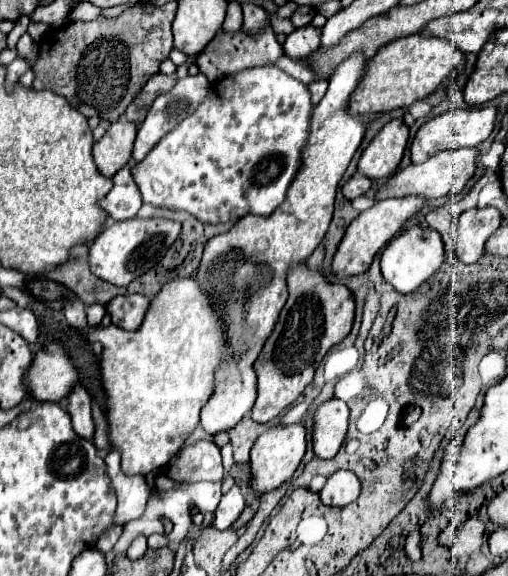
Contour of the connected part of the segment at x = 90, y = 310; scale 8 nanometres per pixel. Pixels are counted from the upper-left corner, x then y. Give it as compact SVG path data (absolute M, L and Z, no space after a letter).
M91 305L87 307L87 323L89 325L99 325L101 319L105 315L105 307L103 305Z

